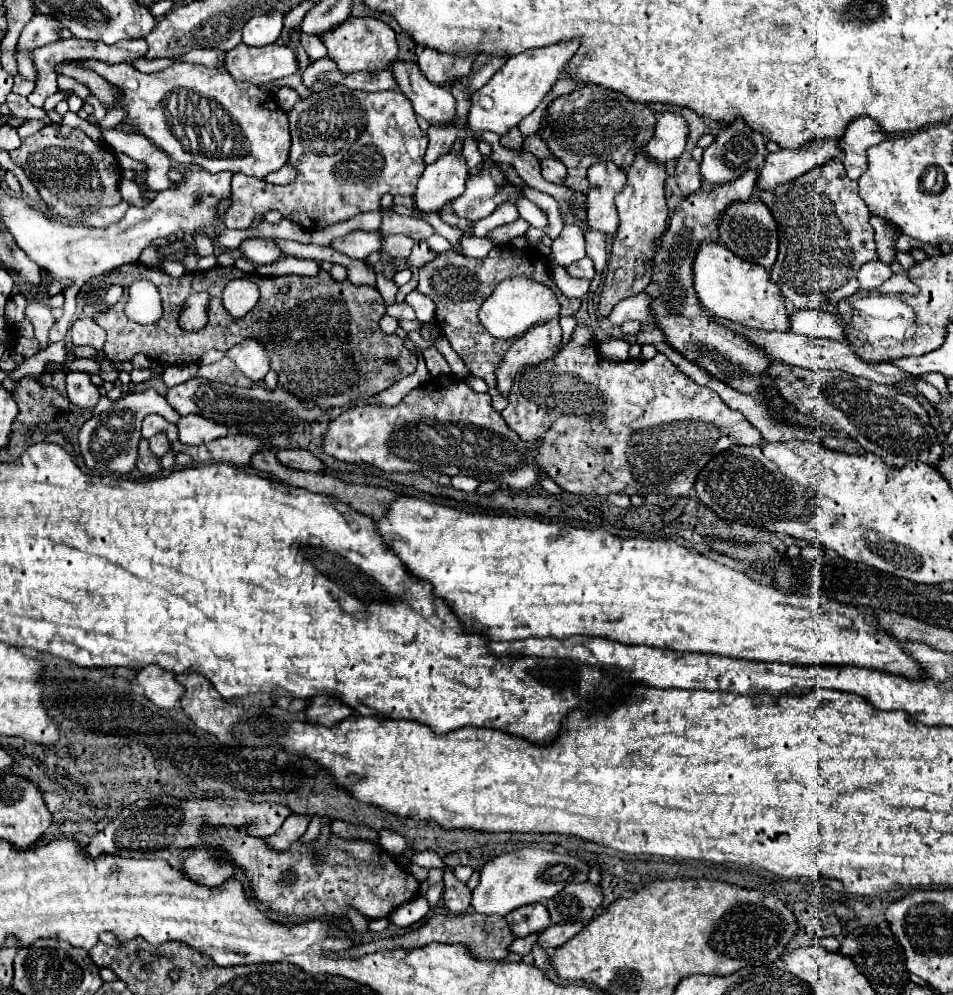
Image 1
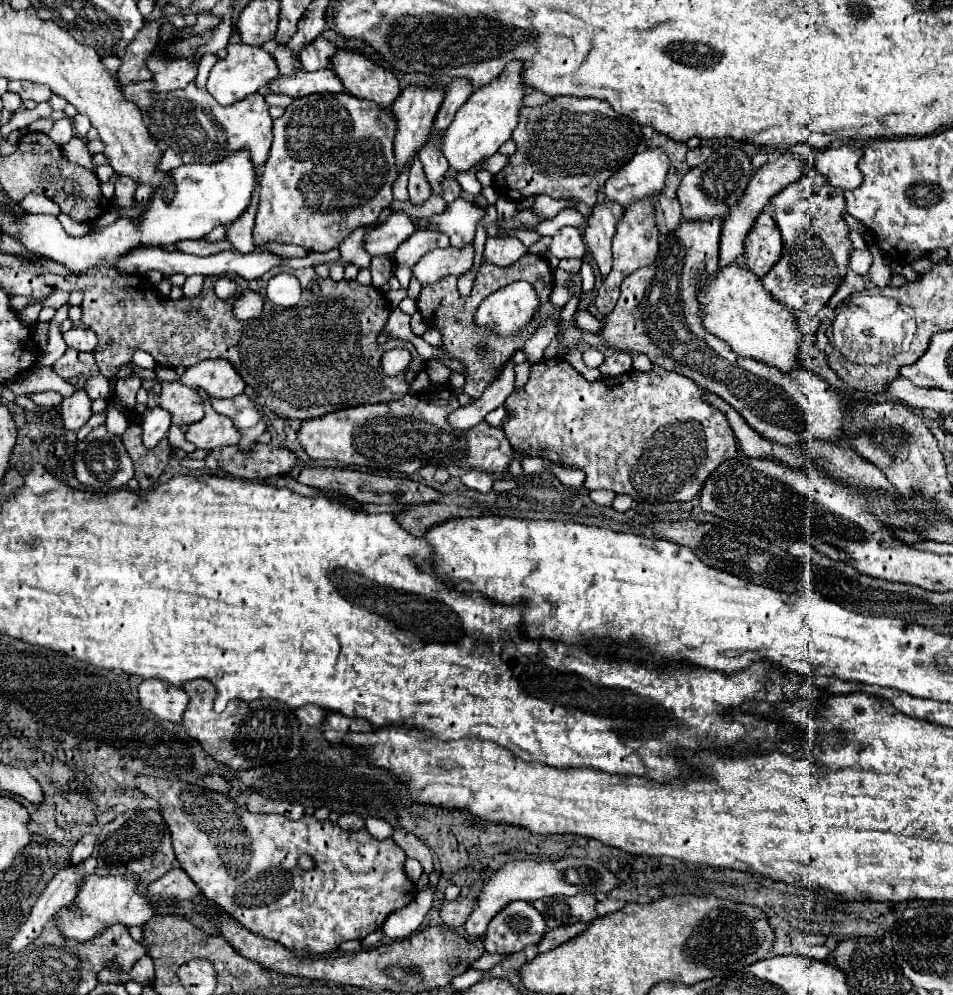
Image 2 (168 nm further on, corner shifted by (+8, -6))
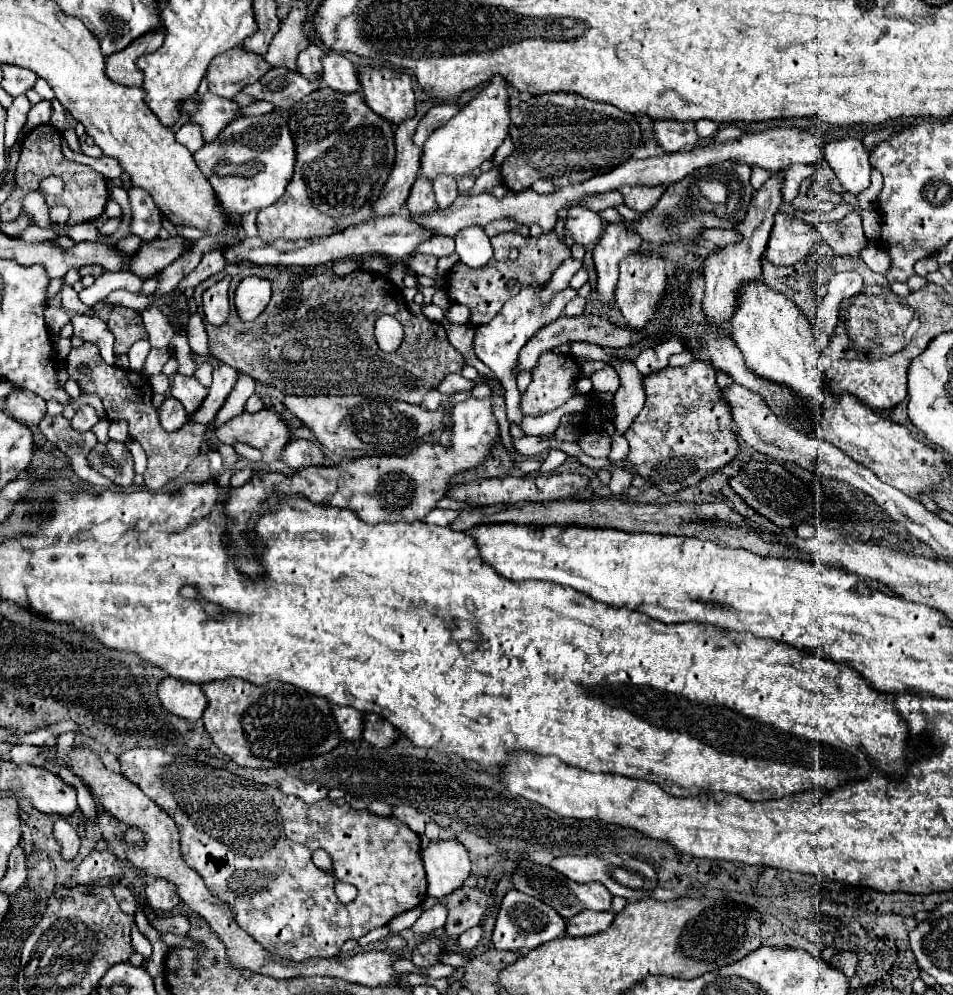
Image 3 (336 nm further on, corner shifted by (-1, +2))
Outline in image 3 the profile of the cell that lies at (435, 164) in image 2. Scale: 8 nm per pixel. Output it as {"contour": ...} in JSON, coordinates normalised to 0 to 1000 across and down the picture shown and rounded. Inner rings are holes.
{"contour":[[[461,176],[456,182],[454,182],[454,188],[456,188],[456,200],[459,200],[459,206],[465,210],[465,208],[471,208],[480,198],[480,186],[477,186],[477,180],[471,178],[471,176]]]}

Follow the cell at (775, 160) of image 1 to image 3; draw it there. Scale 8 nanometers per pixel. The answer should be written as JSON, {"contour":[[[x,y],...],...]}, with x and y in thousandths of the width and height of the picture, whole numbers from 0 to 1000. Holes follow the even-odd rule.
{"contour":[[[813,172],[805,184],[792,194],[782,220],[771,228],[778,236],[778,242],[754,248],[740,260],[740,298],[738,298],[738,315],[746,325],[763,325],[771,315],[771,294],[780,282],[790,282],[799,278],[799,260],[805,250],[805,240],[811,228],[811,216],[817,212],[822,204],[822,182],[824,174]]]}

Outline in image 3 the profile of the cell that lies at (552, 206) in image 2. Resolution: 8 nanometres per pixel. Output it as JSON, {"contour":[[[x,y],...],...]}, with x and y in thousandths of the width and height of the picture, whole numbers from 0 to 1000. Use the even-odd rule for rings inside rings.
{"contour":[[[652,186],[647,190],[656,198],[656,206],[666,212],[681,212],[698,194],[698,186]]]}

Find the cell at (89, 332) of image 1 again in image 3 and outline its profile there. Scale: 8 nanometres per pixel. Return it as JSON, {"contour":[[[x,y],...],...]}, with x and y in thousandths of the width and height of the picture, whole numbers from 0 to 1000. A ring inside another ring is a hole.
{"contour":[[[77,317],[75,325],[79,329],[81,339],[85,339],[87,343],[100,345],[104,349],[108,363],[114,367],[121,367],[121,357],[119,357],[121,339],[104,317]]]}

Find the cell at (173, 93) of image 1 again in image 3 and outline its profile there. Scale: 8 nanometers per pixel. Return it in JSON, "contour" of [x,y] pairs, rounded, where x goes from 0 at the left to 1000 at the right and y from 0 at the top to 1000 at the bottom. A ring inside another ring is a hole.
{"contour":[[[215,93],[215,95],[200,95],[198,99],[190,102],[190,114],[198,116],[198,124],[205,124],[211,128],[213,134],[213,142],[215,144],[224,144],[228,140],[228,136],[244,122],[255,118],[253,116],[253,106],[236,99],[236,97],[228,97],[224,93]]]}

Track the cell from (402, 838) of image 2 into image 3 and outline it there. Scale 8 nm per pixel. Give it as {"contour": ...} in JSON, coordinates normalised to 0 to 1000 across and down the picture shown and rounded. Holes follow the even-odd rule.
{"contour":[[[417,809],[417,811],[412,811],[412,821],[421,823],[425,829],[429,829],[438,839],[446,837],[446,823],[433,811],[429,811],[429,809]]]}

